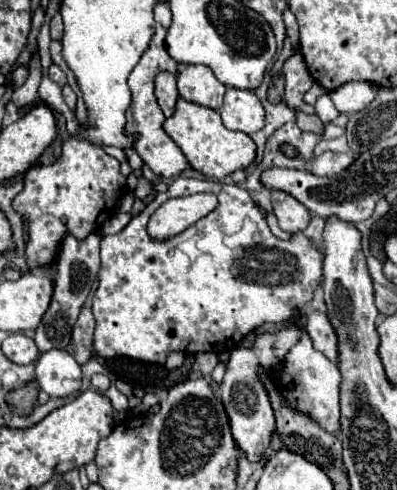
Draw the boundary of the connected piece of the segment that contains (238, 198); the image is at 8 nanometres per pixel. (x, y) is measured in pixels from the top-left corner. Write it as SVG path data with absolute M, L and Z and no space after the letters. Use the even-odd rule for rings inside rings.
M176 177L168 185L168 191L156 193L156 197L144 207L144 211L132 217L132 221L120 233L102 237L100 257L102 265L98 273L98 289L92 303L96 317L94 353L104 359L130 357L146 363L164 363L168 353L172 351L186 355L226 353L256 327L290 319L292 309L300 309L306 301L312 299L312 285L318 283L322 275L322 257L318 249L302 233L294 233L288 241L274 237L266 225L262 209L254 203L246 189L238 185L186 177ZM202 191L210 191L218 197L218 207L210 215L206 215L180 235L164 241L152 239L148 235L148 219L164 201ZM186 241L194 241L190 255L182 249Z

